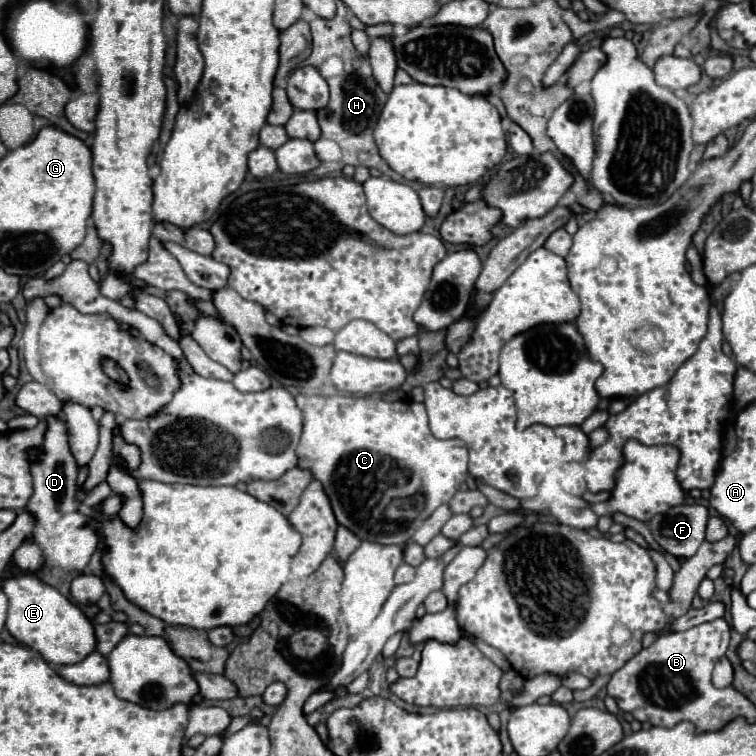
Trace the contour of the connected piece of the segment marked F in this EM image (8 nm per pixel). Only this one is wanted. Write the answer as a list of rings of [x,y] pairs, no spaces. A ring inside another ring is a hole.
[[[682,504],[682,506],[674,506],[670,508],[664,516],[658,514],[648,522],[648,528],[654,536],[654,540],[672,556],[684,556],[684,558],[692,558],[698,550],[698,546],[704,542],[706,538],[706,524],[708,524],[708,508],[702,504]]]

